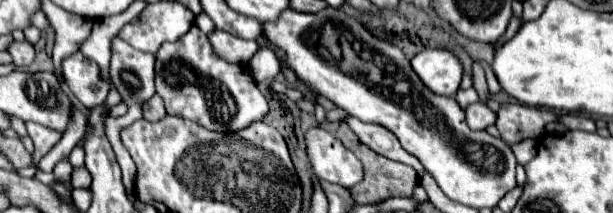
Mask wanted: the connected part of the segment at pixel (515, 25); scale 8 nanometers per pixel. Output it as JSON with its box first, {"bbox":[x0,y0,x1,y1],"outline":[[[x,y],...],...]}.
{"bbox":[492,16,522,49],"outline":[[[512,16],[510,23],[508,25],[509,28],[499,39],[496,39],[496,41],[492,43],[492,49],[498,49],[498,47],[500,47],[502,43],[505,43],[506,41],[510,40],[517,33],[522,23],[522,18]]]}

